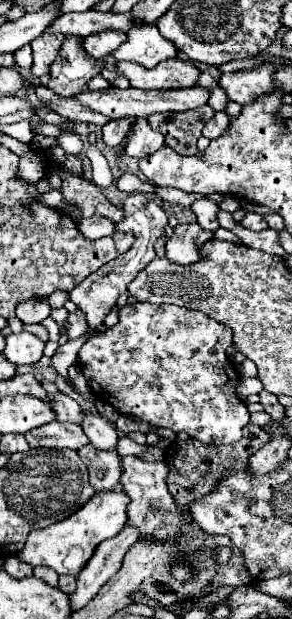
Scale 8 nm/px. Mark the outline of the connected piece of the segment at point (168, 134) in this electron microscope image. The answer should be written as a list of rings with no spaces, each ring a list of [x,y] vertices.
[[[204,104],[186,112],[156,112],[150,114],[148,120],[154,130],[164,134],[166,144],[178,154],[202,158],[202,152],[196,148],[196,140],[202,134],[202,124],[206,124],[210,116],[214,116],[214,110]]]

